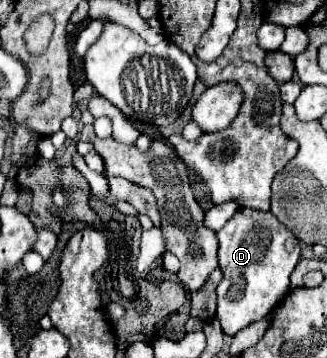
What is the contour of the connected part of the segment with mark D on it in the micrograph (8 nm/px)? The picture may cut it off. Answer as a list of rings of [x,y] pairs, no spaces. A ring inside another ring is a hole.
[[[242,207],[218,233],[218,259],[222,281],[216,289],[216,317],[226,335],[236,335],[254,321],[264,319],[290,291],[290,275],[300,261],[300,243],[270,213]]]

